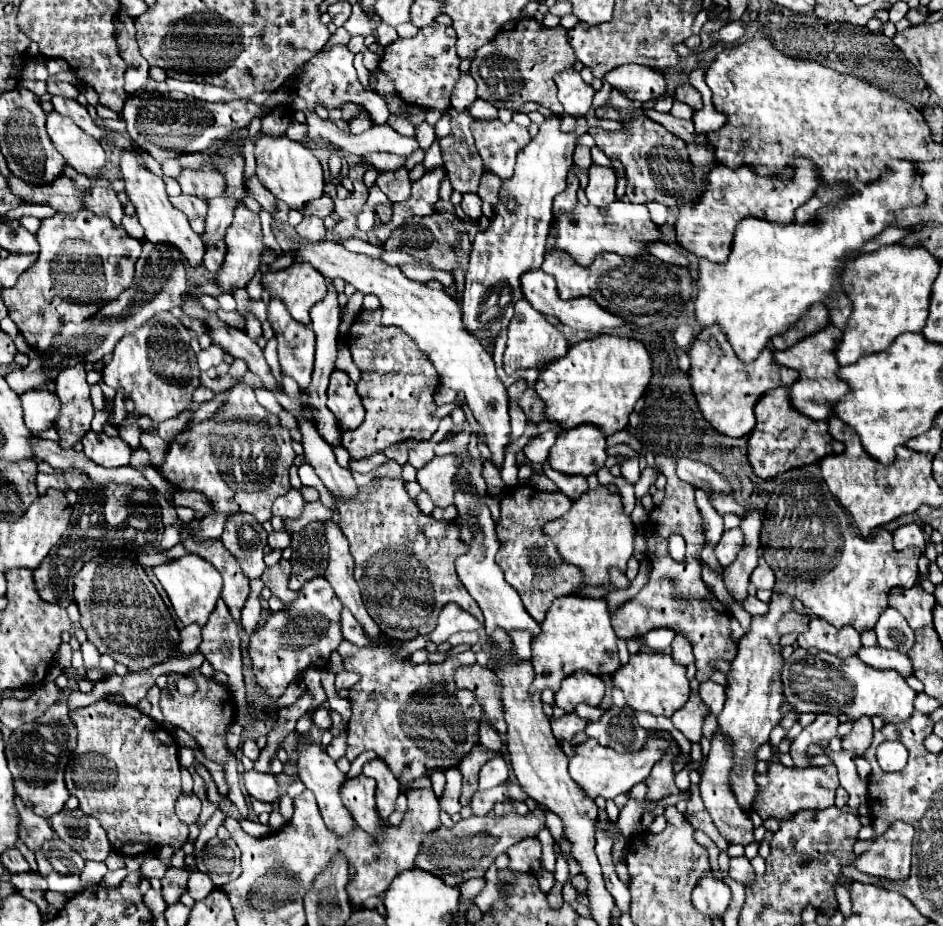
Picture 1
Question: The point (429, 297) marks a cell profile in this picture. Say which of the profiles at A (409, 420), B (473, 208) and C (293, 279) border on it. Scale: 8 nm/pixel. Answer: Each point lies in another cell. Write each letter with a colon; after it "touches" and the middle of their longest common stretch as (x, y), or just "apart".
A: touches (415, 343)
B: apart
C: touches (315, 269)

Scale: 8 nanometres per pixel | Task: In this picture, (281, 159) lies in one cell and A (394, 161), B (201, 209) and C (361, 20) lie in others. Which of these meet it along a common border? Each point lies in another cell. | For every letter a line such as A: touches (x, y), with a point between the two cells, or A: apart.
A: apart
B: apart
C: apart

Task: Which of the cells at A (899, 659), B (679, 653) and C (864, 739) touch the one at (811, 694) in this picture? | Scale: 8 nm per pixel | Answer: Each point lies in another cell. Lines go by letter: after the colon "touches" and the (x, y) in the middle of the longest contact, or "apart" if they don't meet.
A: touches (879, 668)
B: apart
C: touches (862, 717)

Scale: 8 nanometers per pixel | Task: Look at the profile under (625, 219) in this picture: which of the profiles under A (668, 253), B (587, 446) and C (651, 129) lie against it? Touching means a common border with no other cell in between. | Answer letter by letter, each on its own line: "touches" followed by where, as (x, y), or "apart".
A: touches (650, 243)
B: apart
C: touches (636, 203)

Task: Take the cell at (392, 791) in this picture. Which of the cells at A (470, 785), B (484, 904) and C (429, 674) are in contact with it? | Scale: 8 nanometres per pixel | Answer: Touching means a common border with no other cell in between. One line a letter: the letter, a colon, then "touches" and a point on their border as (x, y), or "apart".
A: apart
B: apart
C: touches (390, 769)

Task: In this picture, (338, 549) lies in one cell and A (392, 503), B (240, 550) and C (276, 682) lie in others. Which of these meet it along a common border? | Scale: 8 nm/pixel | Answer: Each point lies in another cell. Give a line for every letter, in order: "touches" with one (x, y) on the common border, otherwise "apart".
A: touches (357, 582)
B: apart
C: touches (334, 591)

